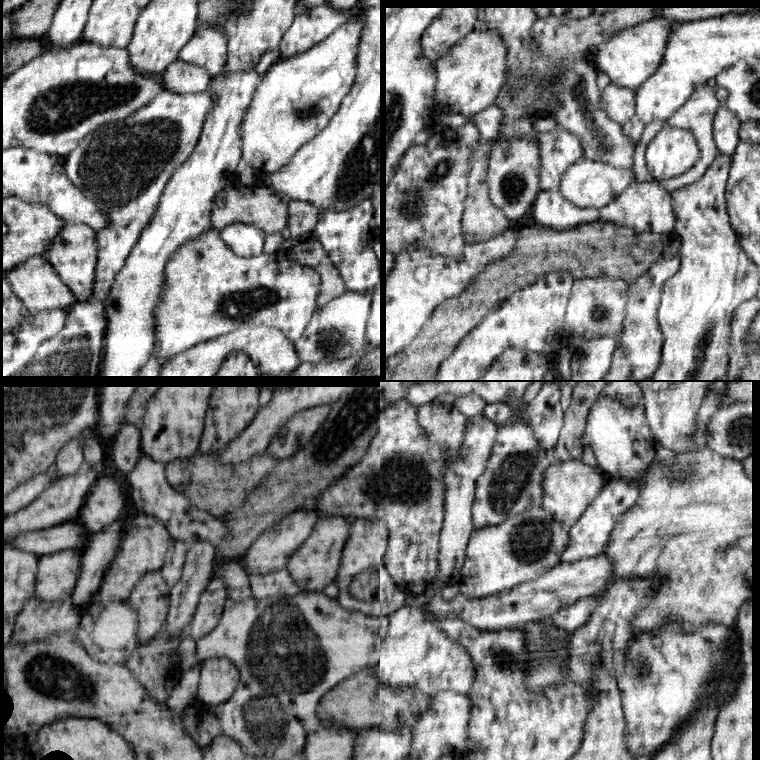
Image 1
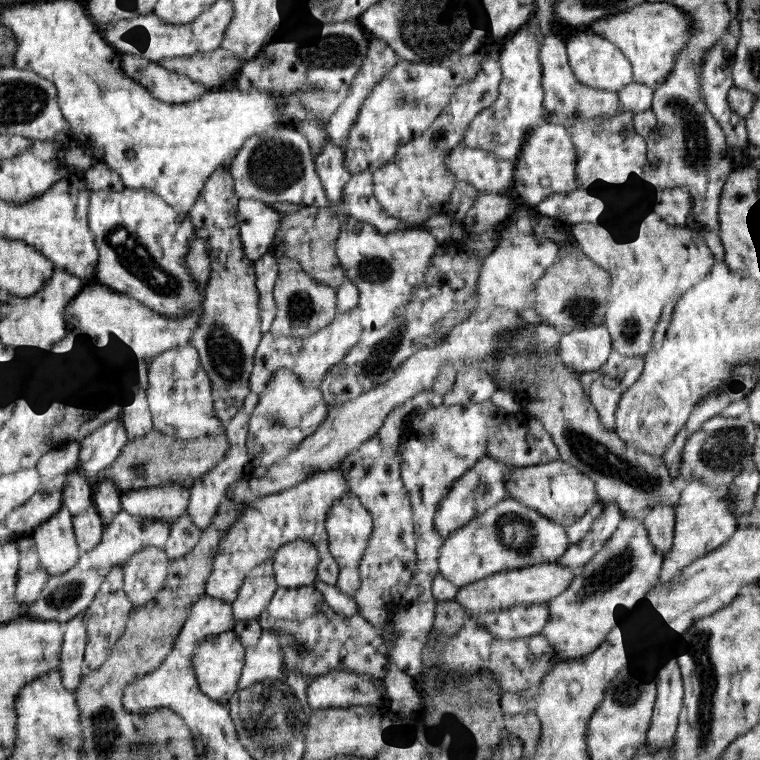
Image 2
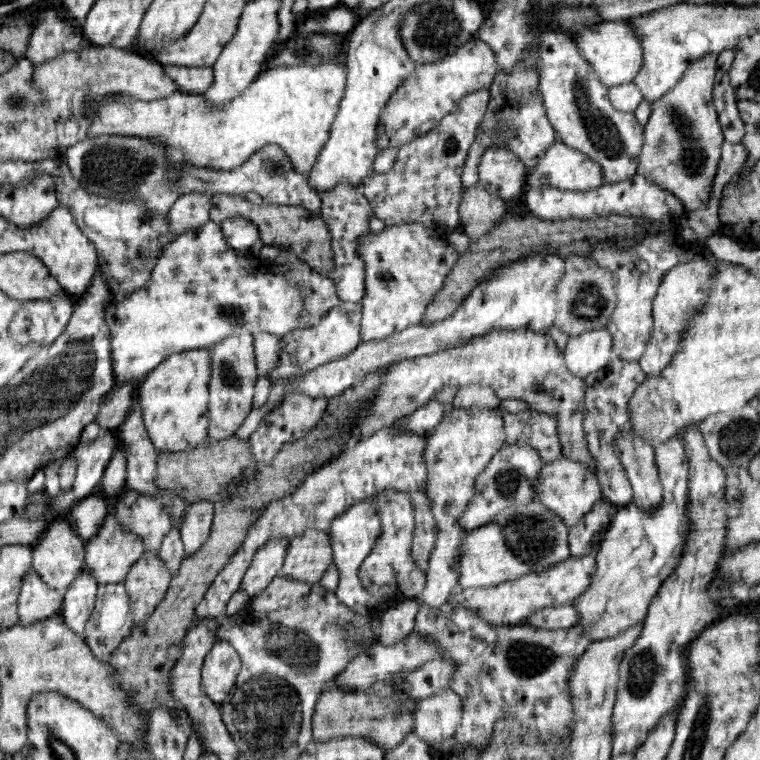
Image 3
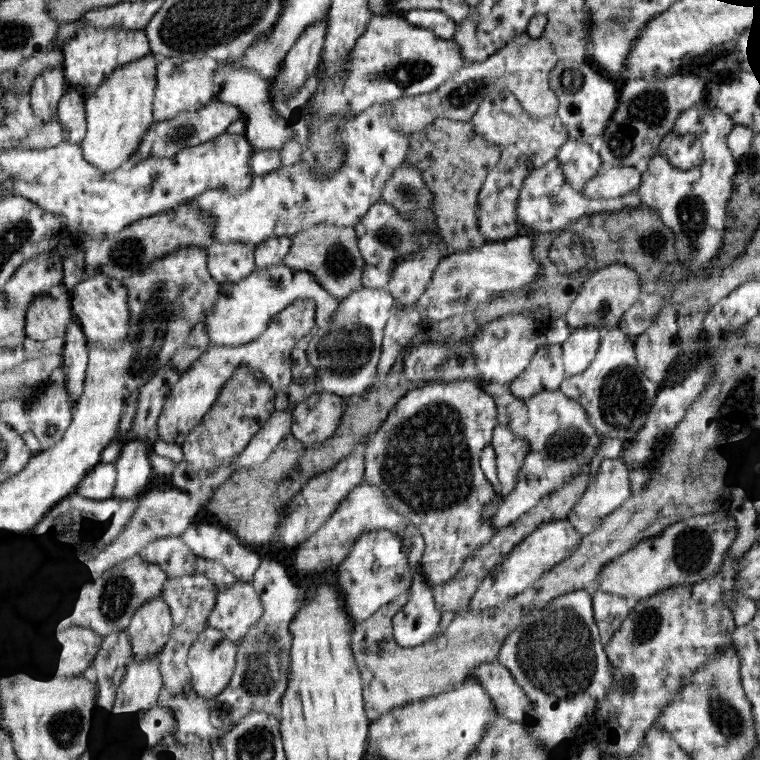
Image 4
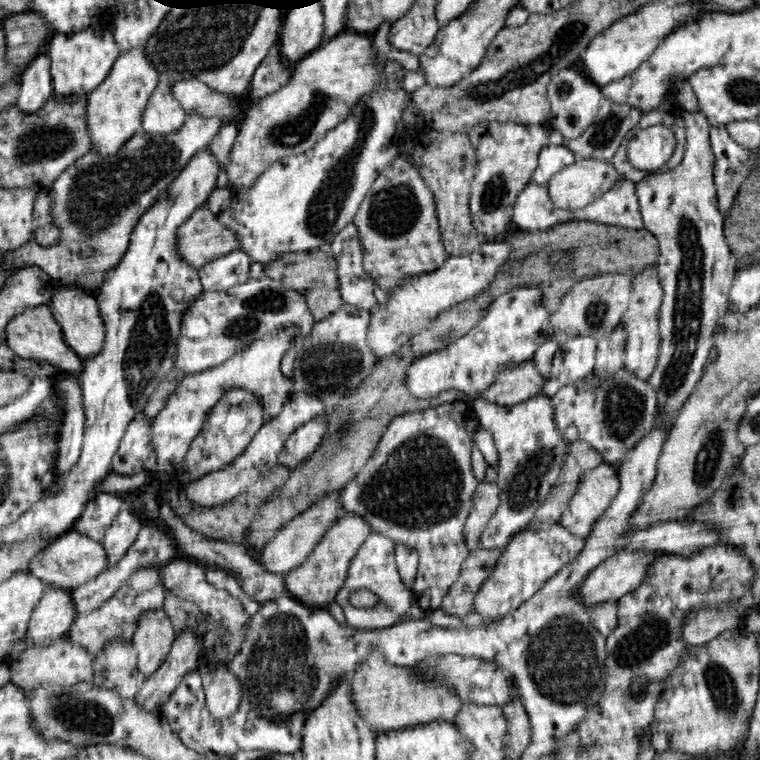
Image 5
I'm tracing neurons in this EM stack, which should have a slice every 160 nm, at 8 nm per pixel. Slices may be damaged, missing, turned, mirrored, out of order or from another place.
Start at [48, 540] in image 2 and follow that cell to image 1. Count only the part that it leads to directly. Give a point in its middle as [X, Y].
[58, 572]

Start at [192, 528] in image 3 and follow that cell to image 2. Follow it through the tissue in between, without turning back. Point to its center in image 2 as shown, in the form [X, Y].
[205, 496]

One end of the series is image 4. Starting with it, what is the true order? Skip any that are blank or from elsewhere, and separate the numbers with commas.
4, 5, 1, 3, 2

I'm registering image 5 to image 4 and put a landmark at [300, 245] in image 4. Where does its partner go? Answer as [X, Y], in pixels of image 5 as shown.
[288, 265]

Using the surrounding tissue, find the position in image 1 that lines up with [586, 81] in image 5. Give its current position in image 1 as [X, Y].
[612, 83]

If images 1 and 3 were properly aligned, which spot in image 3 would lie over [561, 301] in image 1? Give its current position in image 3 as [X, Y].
[556, 293]

